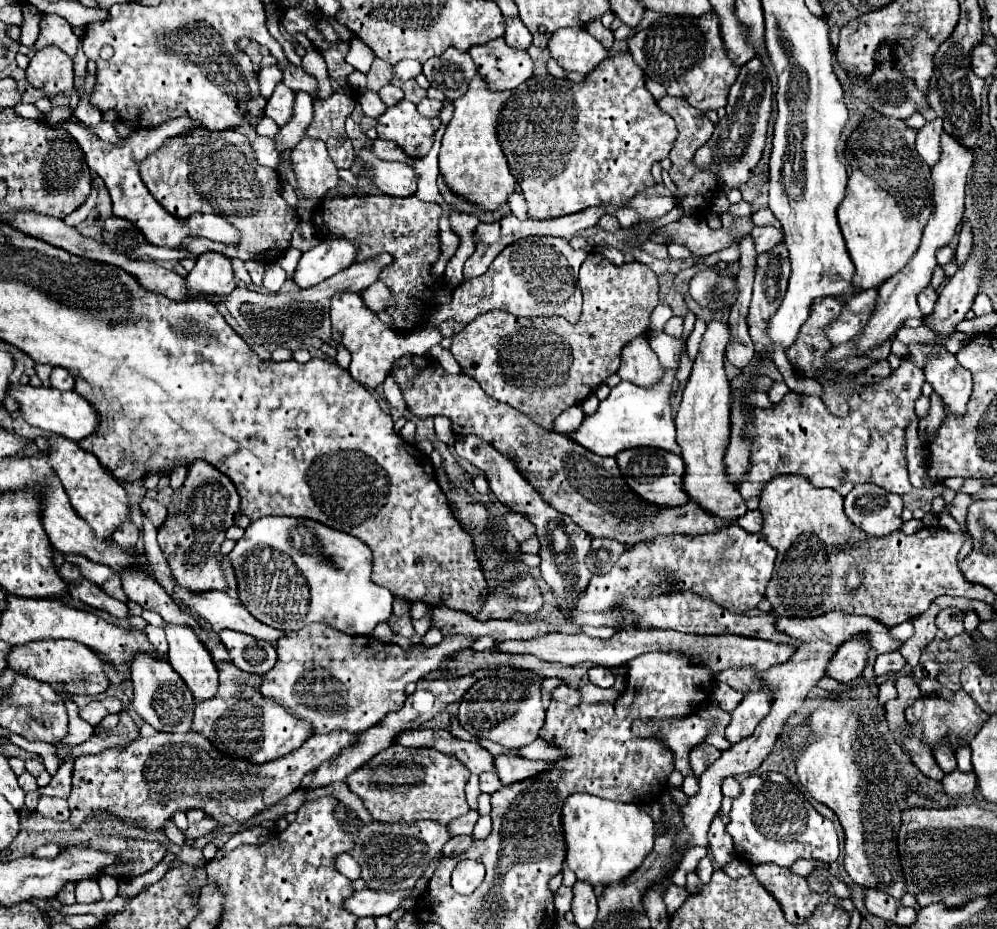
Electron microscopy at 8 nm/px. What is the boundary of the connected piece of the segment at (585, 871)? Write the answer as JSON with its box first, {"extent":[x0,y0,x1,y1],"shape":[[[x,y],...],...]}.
{"extent":[561,794,655,886],"shape":[[[573,794],[561,808],[561,824],[567,840],[565,864],[577,874],[579,880],[593,886],[621,882],[637,870],[645,856],[653,850],[655,822],[635,804],[613,802],[591,794]]]}

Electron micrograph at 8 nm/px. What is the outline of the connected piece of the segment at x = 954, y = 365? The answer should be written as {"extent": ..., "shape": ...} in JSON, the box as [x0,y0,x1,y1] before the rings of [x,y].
{"extent":[925,354,973,414],"shape":[[[933,354],[925,366],[925,380],[943,400],[943,406],[949,414],[965,414],[965,406],[973,390],[973,380],[969,370],[965,370],[953,354]]]}

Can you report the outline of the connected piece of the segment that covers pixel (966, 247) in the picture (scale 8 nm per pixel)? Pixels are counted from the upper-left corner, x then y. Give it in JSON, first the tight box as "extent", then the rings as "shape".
{"extent":[955,226,972,267],"shape":[[[963,226],[961,232],[959,233],[959,242],[955,251],[955,259],[958,264],[958,267],[961,267],[972,247],[972,230],[969,226]]]}

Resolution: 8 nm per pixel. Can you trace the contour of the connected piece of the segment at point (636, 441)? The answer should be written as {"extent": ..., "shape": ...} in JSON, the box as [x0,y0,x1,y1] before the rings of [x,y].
{"extent":[567,334,685,456],"shape":[[[657,334],[657,336],[649,338],[649,344],[665,368],[663,380],[653,388],[641,388],[631,382],[621,382],[619,386],[615,386],[611,390],[609,398],[599,404],[597,412],[591,416],[585,416],[581,426],[575,432],[567,434],[573,442],[585,446],[589,452],[593,452],[597,456],[615,456],[621,450],[641,448],[641,446],[663,448],[663,450],[679,454],[681,448],[675,442],[675,422],[671,416],[669,398],[671,398],[671,388],[673,388],[671,382],[675,380],[675,372],[679,368],[679,358],[685,350],[685,342],[681,338]]]}

